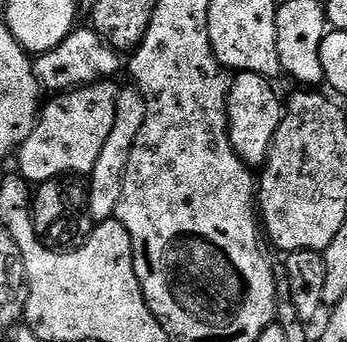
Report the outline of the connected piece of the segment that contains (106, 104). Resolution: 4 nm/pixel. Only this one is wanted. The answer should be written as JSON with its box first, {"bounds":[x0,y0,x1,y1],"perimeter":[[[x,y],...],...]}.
{"bounds":[18,80,119,186],"perimeter":[[[101,80],[98,84],[52,95],[51,101],[42,105],[29,138],[19,147],[18,175],[35,186],[68,174],[83,176],[79,178],[90,177],[93,166],[97,166],[97,158],[101,158],[101,150],[109,139],[109,130],[113,130],[119,97],[119,88],[113,85],[111,80]]]}

